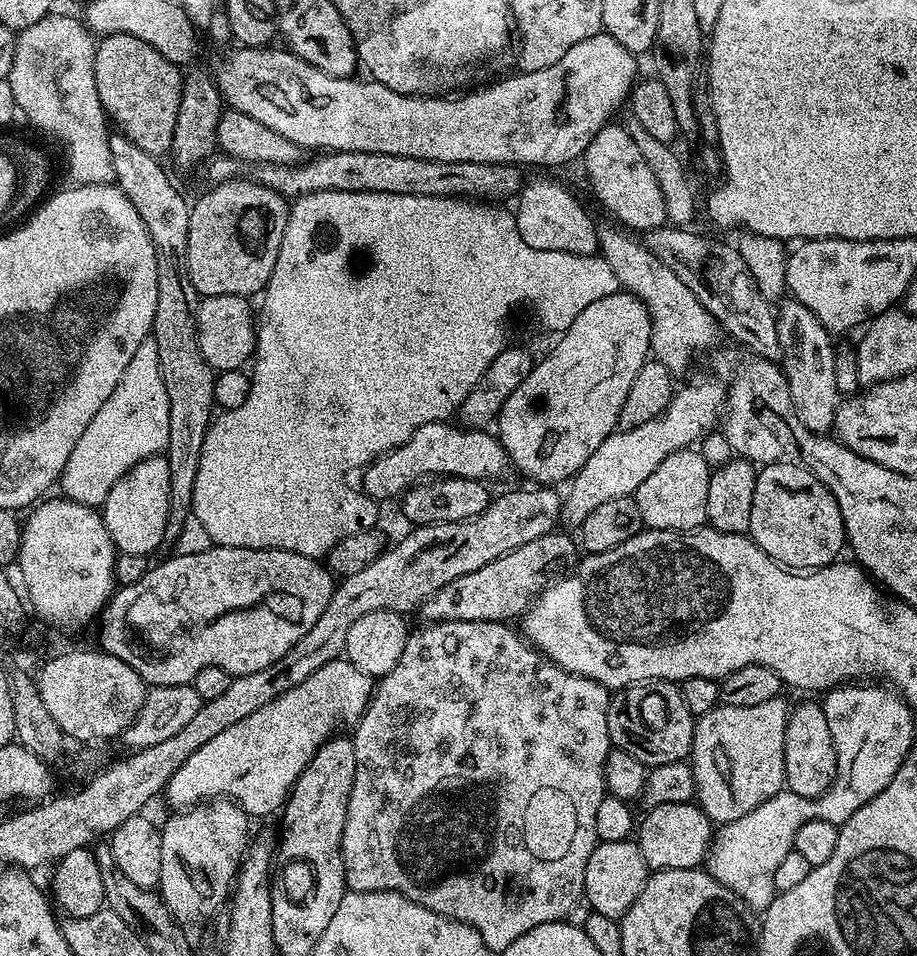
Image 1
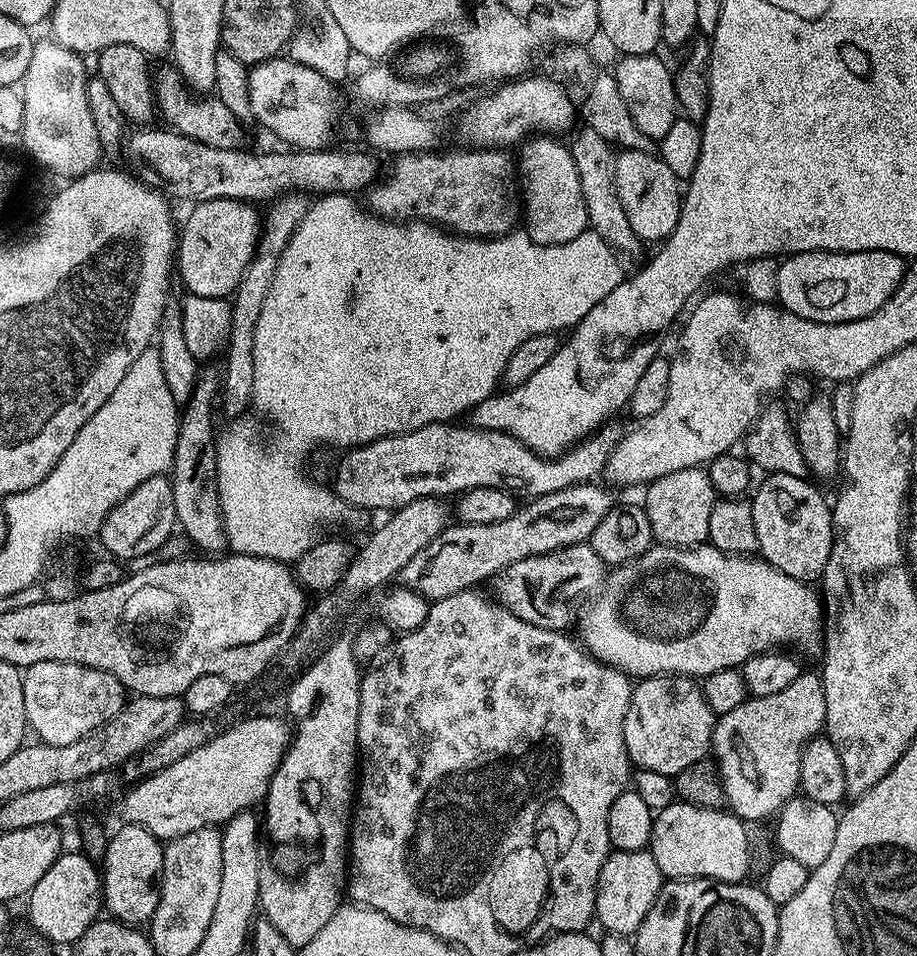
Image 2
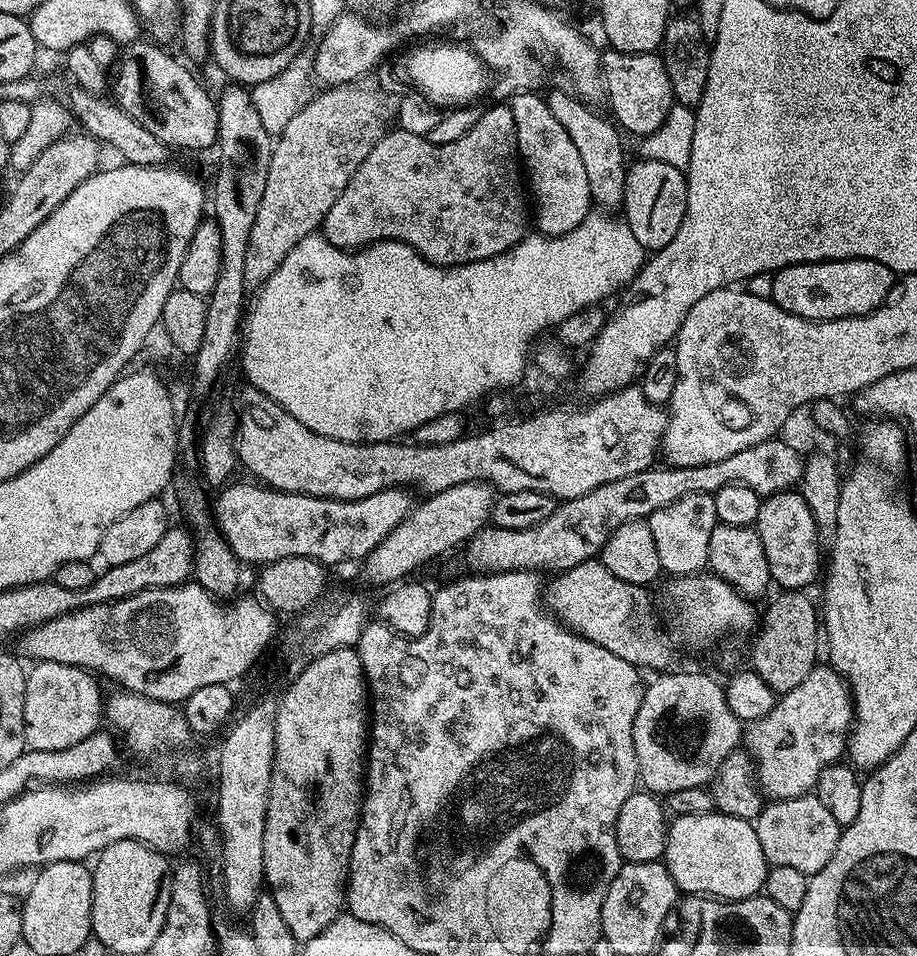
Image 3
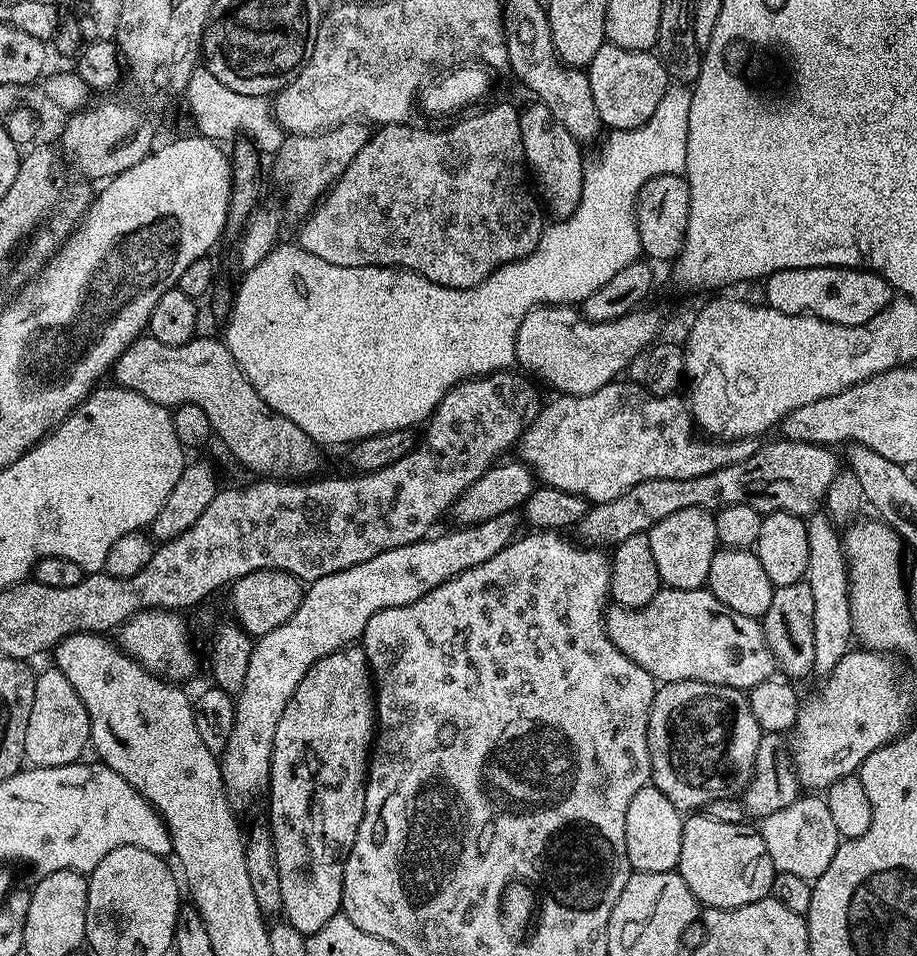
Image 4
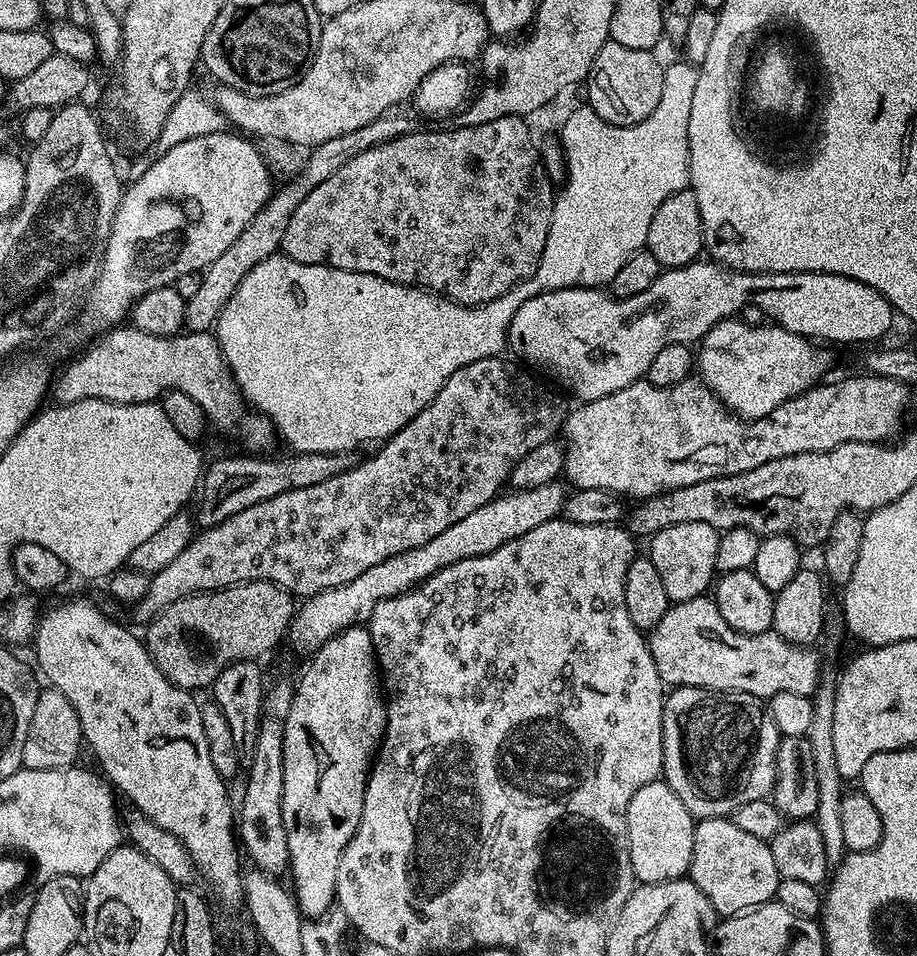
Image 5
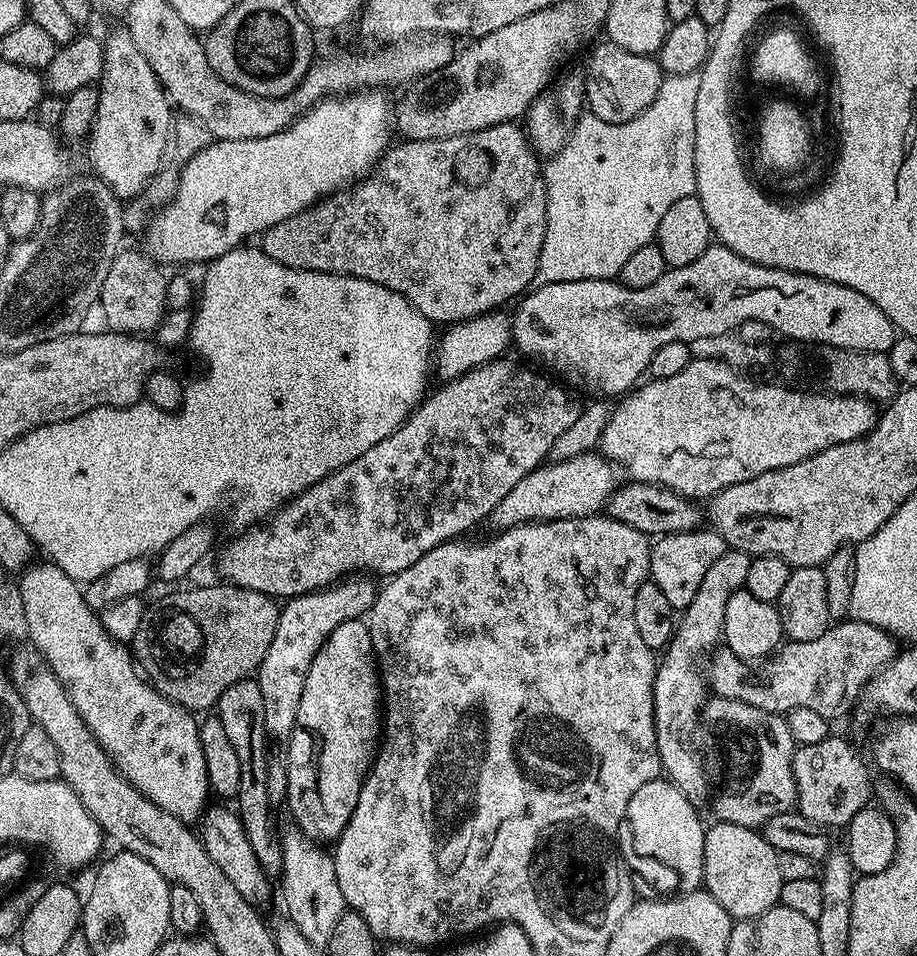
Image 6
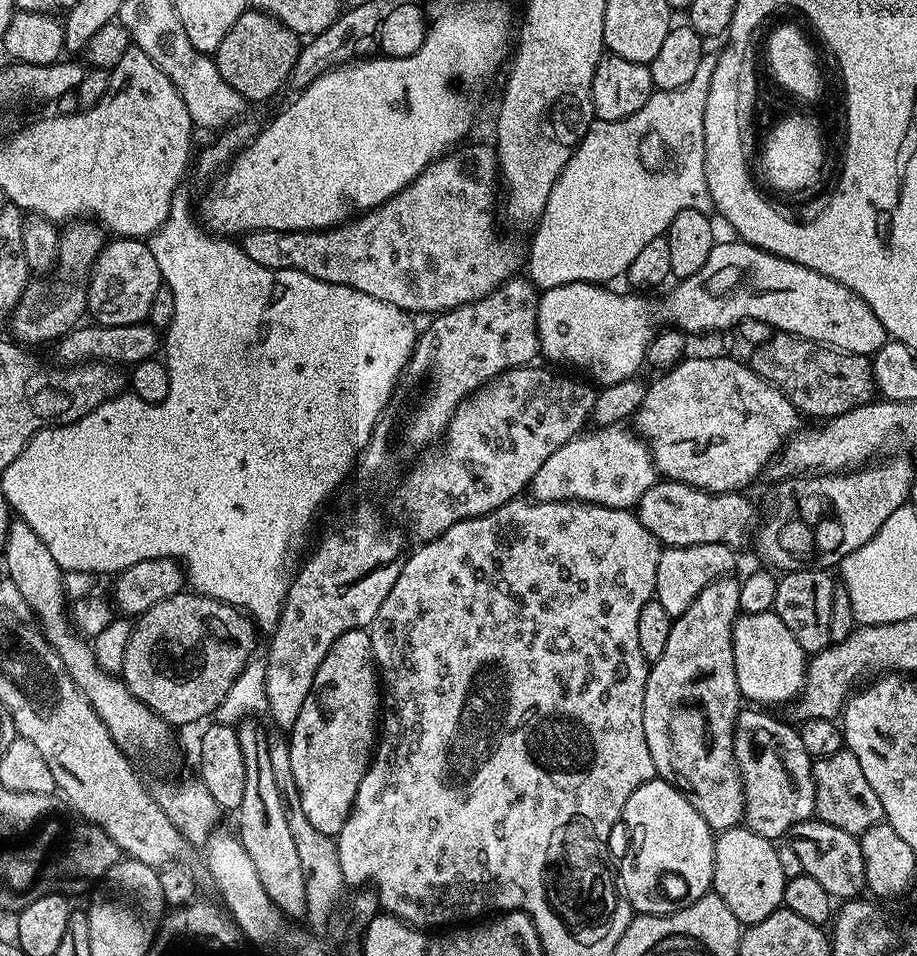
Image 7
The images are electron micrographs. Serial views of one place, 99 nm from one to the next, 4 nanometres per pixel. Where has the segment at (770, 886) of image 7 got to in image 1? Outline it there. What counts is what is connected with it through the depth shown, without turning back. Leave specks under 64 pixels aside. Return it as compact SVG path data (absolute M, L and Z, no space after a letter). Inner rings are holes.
M695 803L663 804L647 809L638 824L638 843L649 869L698 868L712 846L714 825Z

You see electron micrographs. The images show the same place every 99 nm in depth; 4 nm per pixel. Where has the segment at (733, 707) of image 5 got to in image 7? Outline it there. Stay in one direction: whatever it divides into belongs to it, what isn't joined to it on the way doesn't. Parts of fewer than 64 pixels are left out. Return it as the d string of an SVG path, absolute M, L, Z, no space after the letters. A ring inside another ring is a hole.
M748 706L738 714L734 730L734 754L744 783L744 820L747 827L762 834L762 838L776 842L779 836L780 839L787 837L792 828L798 826L798 822L816 816L816 783L812 773L814 760L808 755L806 746L802 746L799 731L791 723L783 724L778 717L767 716L764 712L767 711Z

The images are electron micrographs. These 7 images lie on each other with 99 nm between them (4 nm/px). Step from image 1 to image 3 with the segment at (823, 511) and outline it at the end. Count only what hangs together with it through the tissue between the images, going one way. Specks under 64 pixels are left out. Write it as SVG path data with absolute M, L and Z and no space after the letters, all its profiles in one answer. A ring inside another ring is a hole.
M799 491L776 492L761 499L758 518L754 525L758 538L762 538L762 550L766 550L766 562L770 566L772 584L784 590L808 590L822 572L822 547L818 526L810 506Z

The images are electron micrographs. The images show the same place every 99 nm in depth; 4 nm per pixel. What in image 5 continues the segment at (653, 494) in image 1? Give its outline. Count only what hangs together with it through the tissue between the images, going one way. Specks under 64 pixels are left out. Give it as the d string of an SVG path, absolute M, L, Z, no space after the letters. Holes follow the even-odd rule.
M678 522L674 526L666 526L666 530L658 530L650 537L649 544L652 545L646 549L646 555L658 569L669 601L685 604L690 598L705 595L713 587L717 575L719 541L718 529L706 522Z

